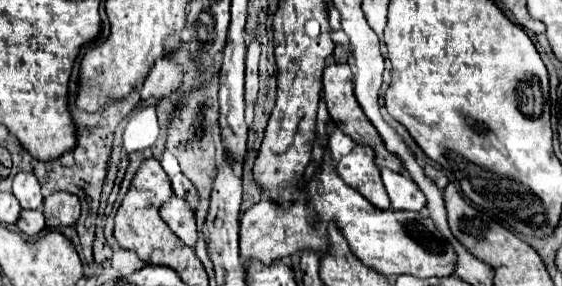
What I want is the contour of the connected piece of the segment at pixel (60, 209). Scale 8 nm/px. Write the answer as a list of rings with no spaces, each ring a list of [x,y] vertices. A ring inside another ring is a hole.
[[[67,191],[53,193],[43,203],[43,215],[47,219],[47,227],[75,225],[79,221],[79,213],[81,213],[79,197]]]

